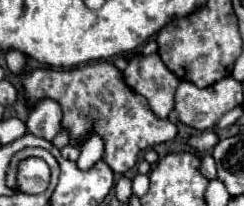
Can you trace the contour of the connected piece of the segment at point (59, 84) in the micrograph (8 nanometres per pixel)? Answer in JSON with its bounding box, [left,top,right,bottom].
[22,62,178,174]

